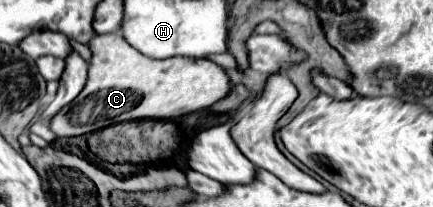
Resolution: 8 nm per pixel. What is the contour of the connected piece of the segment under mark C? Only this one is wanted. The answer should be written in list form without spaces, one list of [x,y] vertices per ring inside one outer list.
[[[115,32],[93,36],[87,42],[87,48],[91,50],[91,62],[81,94],[47,122],[57,136],[91,134],[111,124],[131,120],[179,118],[209,108],[231,88],[223,68],[215,62],[185,56],[153,60],[141,56],[141,52],[133,52],[133,48],[129,48]]]

